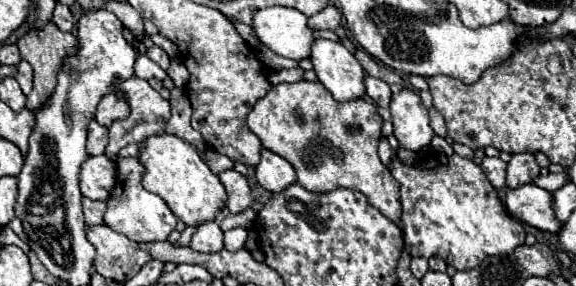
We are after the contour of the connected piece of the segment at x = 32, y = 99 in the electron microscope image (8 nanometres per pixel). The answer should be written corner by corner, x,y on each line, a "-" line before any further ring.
49,22
41,30
31,30
27,36
23,36
17,42
17,46
19,46
21,58
27,60
33,66
33,70
35,70
33,92
27,96
27,108
33,112
55,90
55,76
59,74
59,68
63,68
63,60
67,58
67,52
75,52
75,36
61,32
53,22

